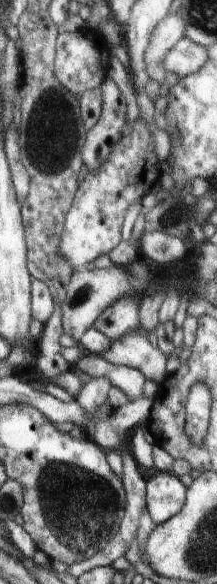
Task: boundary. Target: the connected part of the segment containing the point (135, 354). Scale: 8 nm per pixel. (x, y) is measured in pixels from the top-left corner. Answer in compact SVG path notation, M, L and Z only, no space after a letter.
M146 331L129 332L125 337L116 340L114 348L106 353L106 358L139 368L145 371L150 380L159 384L172 377L168 370L168 355L152 344Z

